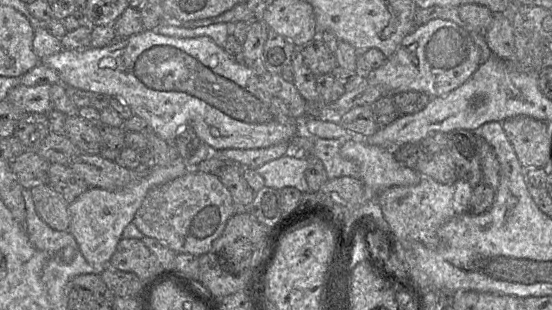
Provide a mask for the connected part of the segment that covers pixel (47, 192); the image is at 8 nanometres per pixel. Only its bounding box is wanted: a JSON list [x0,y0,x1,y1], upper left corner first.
[31,184,68,231]

